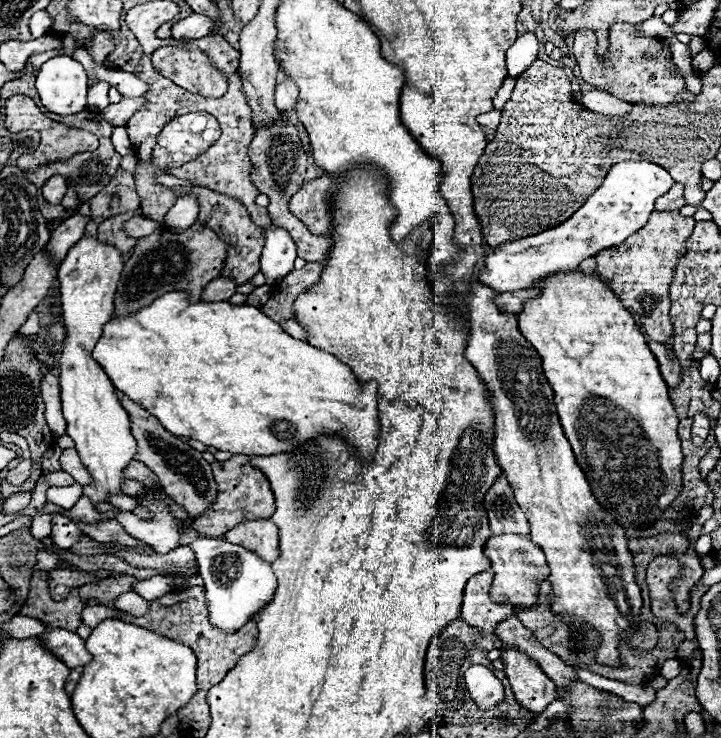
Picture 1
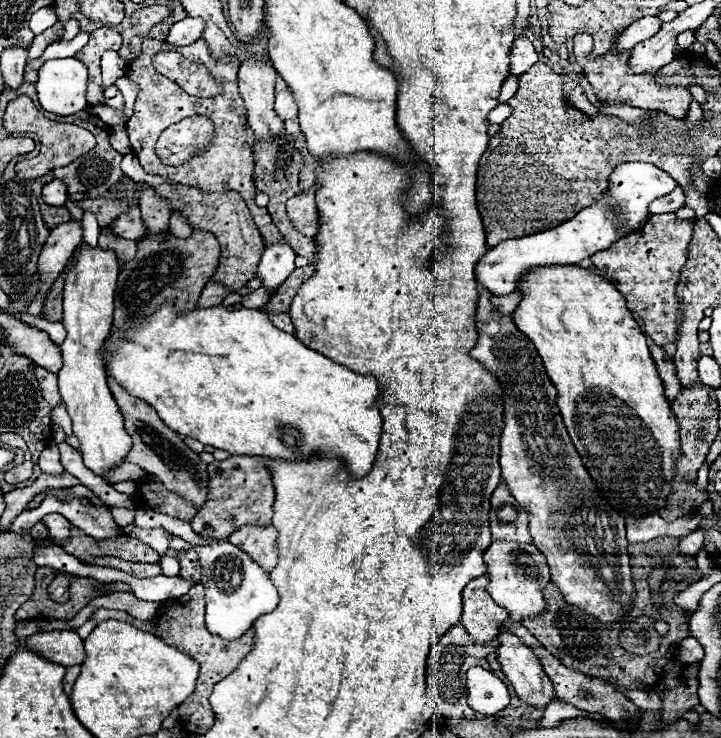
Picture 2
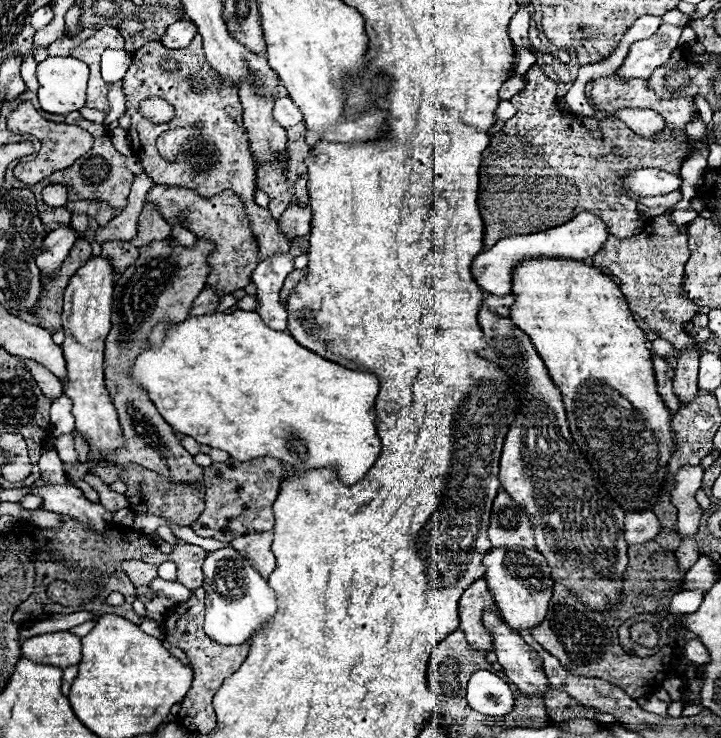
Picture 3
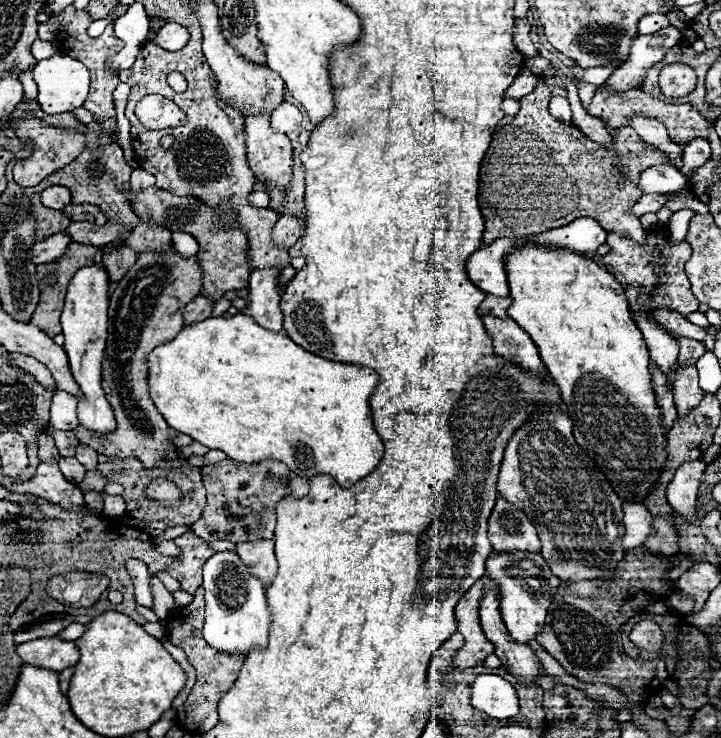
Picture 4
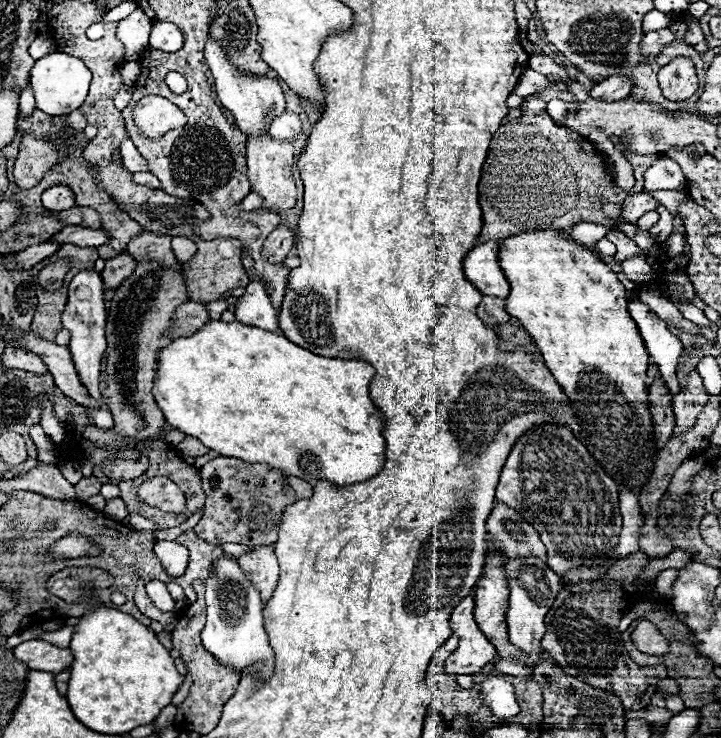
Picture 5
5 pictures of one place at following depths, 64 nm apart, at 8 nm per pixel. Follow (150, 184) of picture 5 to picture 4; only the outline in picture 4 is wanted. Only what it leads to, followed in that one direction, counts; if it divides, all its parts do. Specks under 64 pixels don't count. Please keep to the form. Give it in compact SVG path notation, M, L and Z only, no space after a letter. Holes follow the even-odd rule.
M136 168L136 170L132 170L132 176L130 176L130 186L132 186L132 190L142 190L142 188L156 186L156 180L154 180L154 176L152 176L152 174L148 174L146 170Z

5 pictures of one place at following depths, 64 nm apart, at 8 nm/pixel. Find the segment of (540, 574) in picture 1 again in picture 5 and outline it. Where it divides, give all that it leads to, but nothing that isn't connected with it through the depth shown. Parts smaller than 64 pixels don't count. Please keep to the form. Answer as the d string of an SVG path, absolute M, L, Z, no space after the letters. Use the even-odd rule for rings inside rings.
M516 558L516 560L508 560L506 562L506 578L510 584L510 600L508 600L508 636L510 636L510 644L514 644L516 648L522 650L522 656L514 658L514 660L506 660L506 658L498 658L494 670L508 674L508 676L516 676L518 680L532 680L532 672L534 666L540 660L540 640L546 634L546 626L544 626L544 616L550 610L556 594L564 588L562 578L552 572L548 568L546 562L542 562L540 558Z

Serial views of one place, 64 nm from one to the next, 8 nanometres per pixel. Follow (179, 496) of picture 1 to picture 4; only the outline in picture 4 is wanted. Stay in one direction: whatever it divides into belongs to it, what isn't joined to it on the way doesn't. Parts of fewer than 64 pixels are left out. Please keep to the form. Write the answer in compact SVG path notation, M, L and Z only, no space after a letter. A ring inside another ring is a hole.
M170 248L166 254L154 254L154 252L142 252L140 256L138 256L138 262L130 268L130 272L116 284L116 290L114 290L114 294L112 294L112 298L110 298L110 310L108 310L108 346L106 346L106 354L104 354L104 362L102 362L102 388L104 388L104 394L106 394L106 398L108 398L108 402L112 404L112 408L114 408L114 416L116 416L116 422L118 422L118 426L116 426L116 430L114 432L108 432L108 434L104 434L104 436L98 436L90 429L87 429L83 426L78 425L76 430L74 430L74 434L82 444L86 444L86 446L90 446L90 448L94 448L96 452L100 452L100 454L106 454L106 456L118 456L118 458L128 458L128 456L134 456L134 458L138 458L142 464L144 464L144 468L154 468L158 462L162 462L164 458L170 458L172 454L174 456L180 456L180 458L184 458L182 454L180 454L180 450L178 450L178 446L172 442L172 436L170 436L170 426L166 424L166 420L162 418L162 414L156 410L156 406L154 406L154 402L150 400L150 396L148 396L148 368L146 368L146 356L158 346L158 344L164 344L166 340L170 340L170 338L174 338L180 330L182 330L182 308L188 304L188 302L192 302L196 296L198 296L198 290L200 290L200 286L202 286L202 272L200 272L200 266L198 266L198 262L196 262L196 256L192 256L192 258L182 258L182 256L178 256L176 254L176 250L174 248Z

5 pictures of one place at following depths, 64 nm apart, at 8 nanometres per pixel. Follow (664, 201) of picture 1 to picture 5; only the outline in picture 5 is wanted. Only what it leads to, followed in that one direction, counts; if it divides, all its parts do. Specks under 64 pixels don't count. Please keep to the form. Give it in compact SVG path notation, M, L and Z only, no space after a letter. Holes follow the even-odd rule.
M632 193L624 200L624 208L622 208L622 216L628 222L636 222L642 214L646 214L648 210L656 210L656 200L648 193Z

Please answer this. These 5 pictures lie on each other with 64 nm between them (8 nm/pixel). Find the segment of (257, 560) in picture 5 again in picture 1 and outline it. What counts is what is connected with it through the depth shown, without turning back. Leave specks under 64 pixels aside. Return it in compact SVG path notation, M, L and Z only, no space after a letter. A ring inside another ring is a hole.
M246 520L224 534L232 544L250 548L262 560L272 564L278 558L278 526L272 520Z

